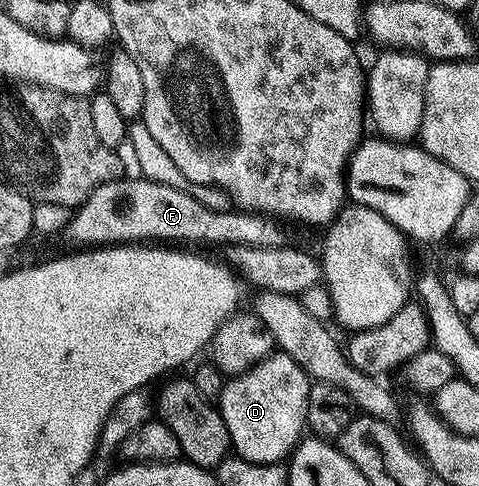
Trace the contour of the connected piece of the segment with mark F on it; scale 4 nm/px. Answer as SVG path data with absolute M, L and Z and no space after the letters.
M122 176L112 182L104 182L99 184L99 188L95 188L91 192L91 196L87 196L87 200L81 203L72 211L69 219L69 225L65 227L63 234L64 237L69 237L73 242L81 242L80 245L90 246L93 248L100 248L110 244L197 244L193 242L219 242L222 247L237 246L239 243L247 244L248 246L288 246L290 245L291 238L289 238L290 227L286 225L282 219L270 218L267 214L251 214L247 210L238 210L236 208L228 208L229 210L216 210L213 206L208 206L205 202L200 202L195 195L189 194L188 189L180 190L175 188L171 184L163 184L162 182L152 182L150 178L143 178L140 176L134 176L134 178L128 178L128 176Z

